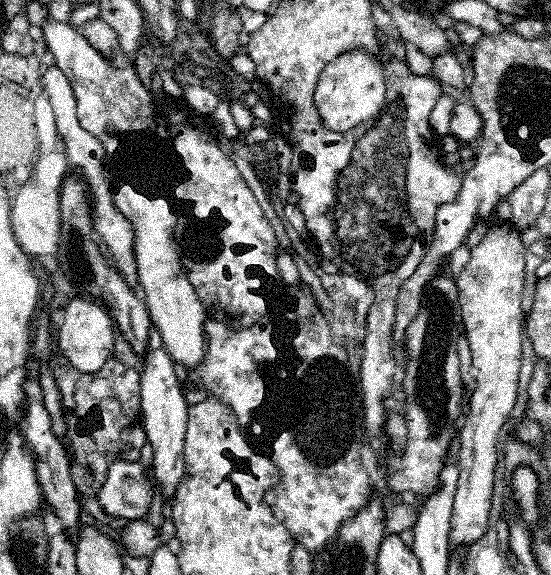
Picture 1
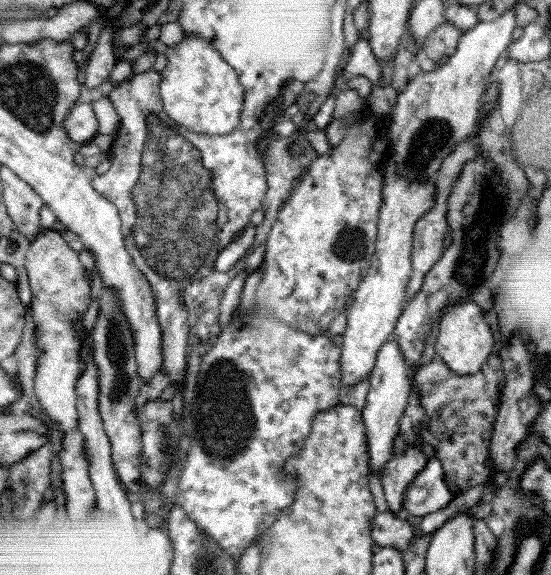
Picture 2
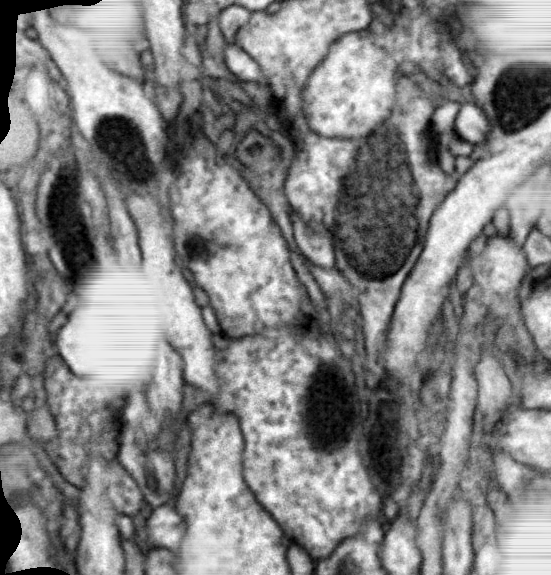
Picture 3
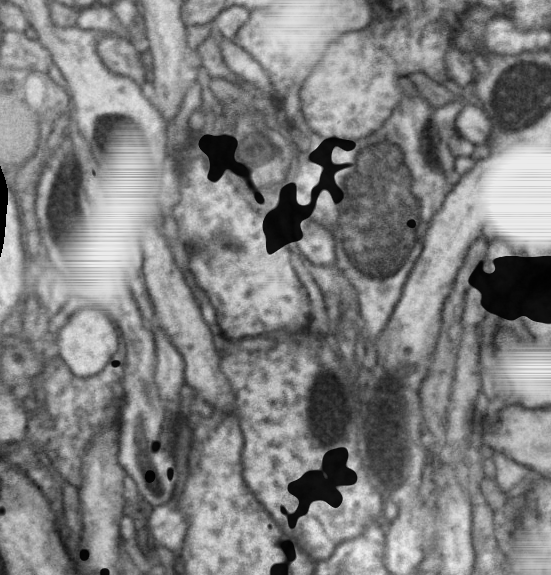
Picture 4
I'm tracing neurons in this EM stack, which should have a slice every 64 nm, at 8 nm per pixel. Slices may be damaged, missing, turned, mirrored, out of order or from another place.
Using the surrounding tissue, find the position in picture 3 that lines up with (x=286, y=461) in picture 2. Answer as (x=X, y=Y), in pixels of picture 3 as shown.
(x=264, y=461)

